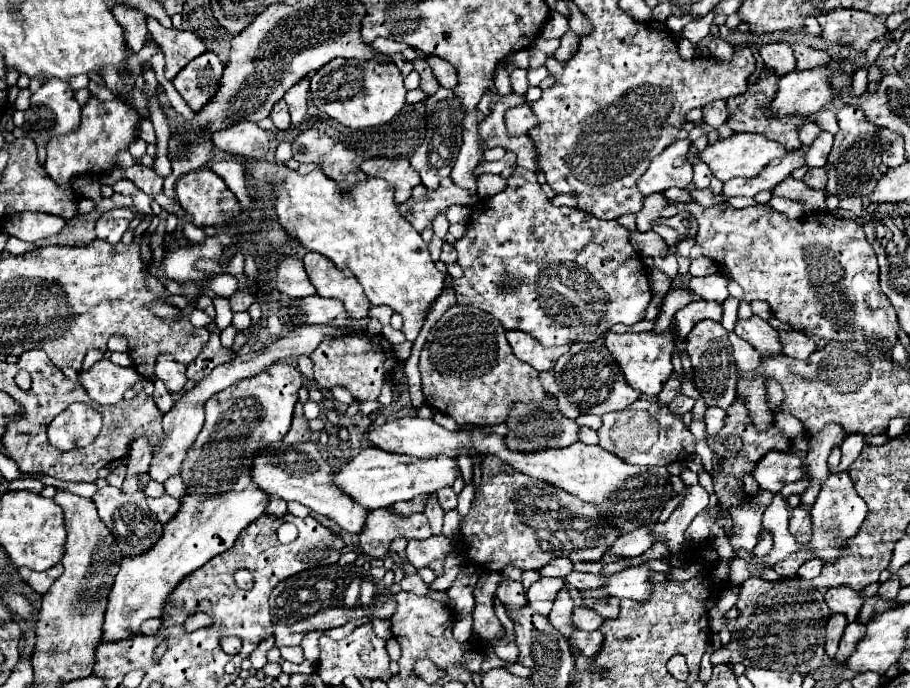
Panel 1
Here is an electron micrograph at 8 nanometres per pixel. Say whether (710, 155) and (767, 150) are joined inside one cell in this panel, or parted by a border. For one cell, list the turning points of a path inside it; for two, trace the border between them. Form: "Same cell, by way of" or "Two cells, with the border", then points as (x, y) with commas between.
Same cell, by way of (737, 158)

